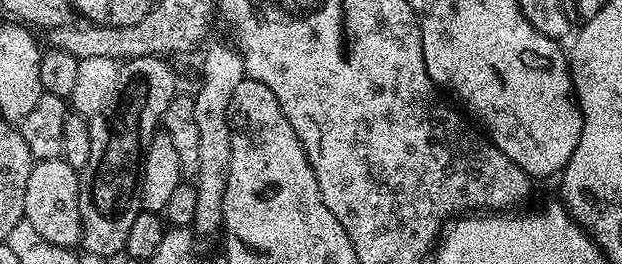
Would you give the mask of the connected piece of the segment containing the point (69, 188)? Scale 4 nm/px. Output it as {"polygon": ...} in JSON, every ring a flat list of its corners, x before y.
{"polygon":[[65,158,35,161,32,172,28,176,28,188,24,188,24,220,40,232,46,240,57,246,77,247,82,240,82,221,80,220,80,184,79,171,72,168]]}

